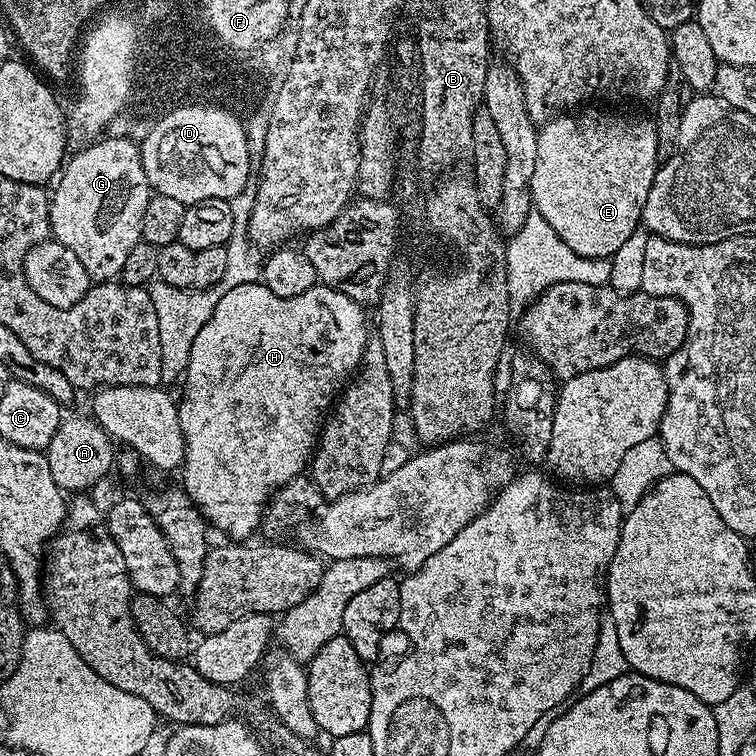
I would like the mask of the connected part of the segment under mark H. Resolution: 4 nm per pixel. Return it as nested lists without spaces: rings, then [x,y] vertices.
[[[257,282],[255,284],[243,284],[242,286],[234,286],[234,290],[222,297],[218,302],[218,306],[214,306],[214,314],[210,314],[210,322],[206,322],[206,326],[202,326],[202,330],[198,333],[198,338],[194,338],[194,346],[190,346],[190,362],[188,368],[184,372],[182,377],[182,385],[184,384],[184,397],[179,397],[178,407],[180,410],[180,421],[182,422],[182,438],[184,439],[184,463],[182,465],[182,473],[184,472],[184,486],[183,491],[187,494],[187,497],[195,504],[195,507],[207,518],[207,521],[220,532],[225,532],[225,537],[231,538],[236,542],[244,542],[249,539],[248,536],[255,528],[261,527],[264,519],[264,509],[268,507],[269,500],[279,490],[279,488],[286,482],[290,482],[296,476],[301,475],[309,467],[310,461],[315,453],[316,445],[318,443],[318,437],[320,435],[321,427],[329,415],[330,409],[333,407],[334,401],[339,397],[342,389],[347,385],[350,374],[355,373],[360,367],[360,359],[362,354],[366,350],[368,341],[370,339],[370,320],[364,317],[365,309],[356,301],[350,299],[345,292],[340,292],[336,288],[329,288],[327,284],[321,284],[317,282],[313,288],[306,290],[306,294],[298,294],[298,298],[278,298],[278,294],[274,294],[263,284],[263,282]]]

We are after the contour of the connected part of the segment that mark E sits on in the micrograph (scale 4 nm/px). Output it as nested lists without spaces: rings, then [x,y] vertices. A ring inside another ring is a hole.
[[[588,112],[585,116],[556,114],[539,129],[538,162],[532,179],[532,207],[574,250],[574,254],[591,260],[606,260],[633,239],[641,227],[646,194],[656,177],[662,153],[655,123],[648,120],[627,120],[624,116],[607,116],[604,112]]]

